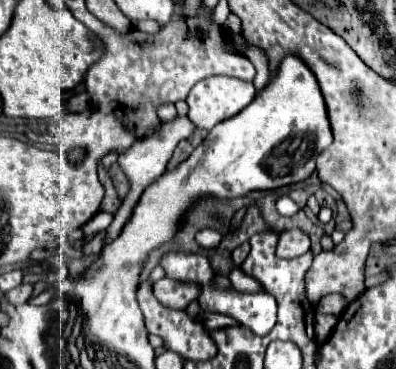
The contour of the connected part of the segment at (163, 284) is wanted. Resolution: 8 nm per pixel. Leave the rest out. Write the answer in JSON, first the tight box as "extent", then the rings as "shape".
{"extent":[152,277,200,309],"shape":[[[167,277],[152,283],[152,289],[158,301],[172,309],[185,309],[189,303],[197,300],[200,286],[192,283],[180,283]]]}

